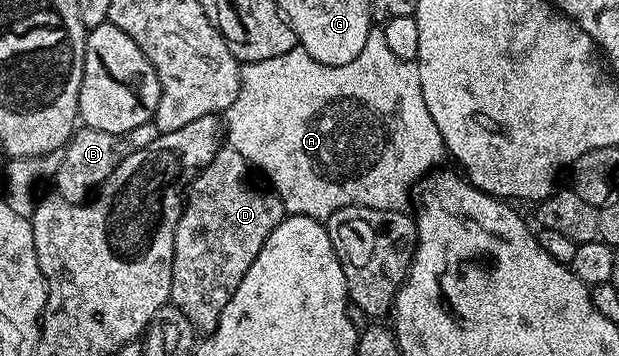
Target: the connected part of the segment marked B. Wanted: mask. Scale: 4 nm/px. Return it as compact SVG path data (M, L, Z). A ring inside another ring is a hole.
M155 121L142 124L138 128L130 128L130 132L125 134L98 132L87 128L77 129L62 151L64 159L54 177L55 193L70 203L83 203L93 191L104 185L104 181L112 175L114 168L118 168L118 164L122 164L126 155L141 150L146 144L152 144L159 134L161 132Z

